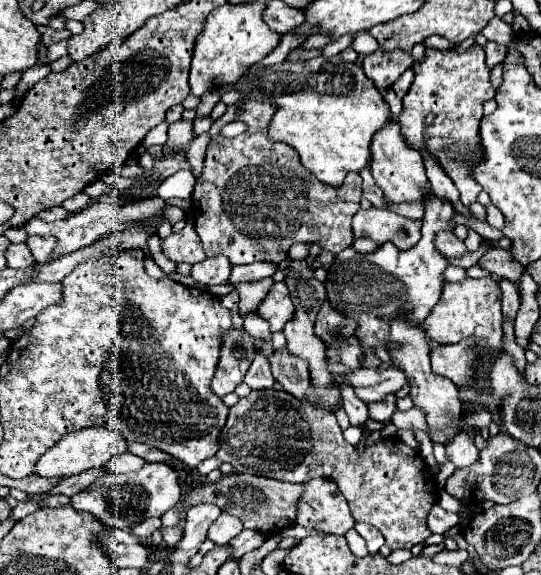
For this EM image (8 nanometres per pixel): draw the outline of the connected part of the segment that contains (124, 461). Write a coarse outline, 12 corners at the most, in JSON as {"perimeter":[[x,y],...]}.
{"perimeter":[[125,452],[111,458],[103,468],[125,474],[143,468],[145,460]]}

